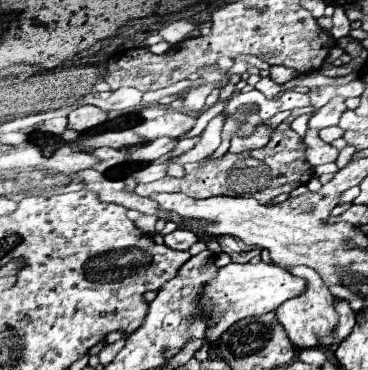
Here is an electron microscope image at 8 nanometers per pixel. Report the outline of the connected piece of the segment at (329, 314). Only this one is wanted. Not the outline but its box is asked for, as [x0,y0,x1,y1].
[276,266,338,350]

